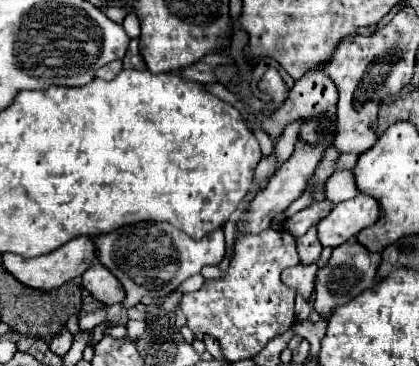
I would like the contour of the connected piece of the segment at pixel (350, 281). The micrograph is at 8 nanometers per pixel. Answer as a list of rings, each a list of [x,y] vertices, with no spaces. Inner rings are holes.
[[[355,238],[347,240],[343,246],[337,246],[331,254],[331,260],[327,262],[327,266],[323,266],[319,272],[317,272],[317,280],[315,280],[315,310],[321,314],[321,316],[329,316],[333,312],[333,308],[341,306],[341,304],[347,304],[347,300],[355,298],[359,292],[367,290],[373,286],[375,282],[375,274],[377,274],[377,260],[381,260],[381,254],[377,252],[369,252],[365,246],[361,246]],[[357,254],[367,254],[369,260],[371,260],[371,266],[367,270],[359,270],[355,266],[355,256]]]

